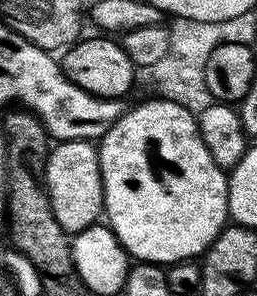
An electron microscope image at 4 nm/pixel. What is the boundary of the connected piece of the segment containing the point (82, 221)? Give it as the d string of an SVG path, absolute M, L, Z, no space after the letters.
M85 139L59 142L46 156L46 192L56 221L67 233L77 233L95 226L103 218L102 167L98 163L98 147Z

